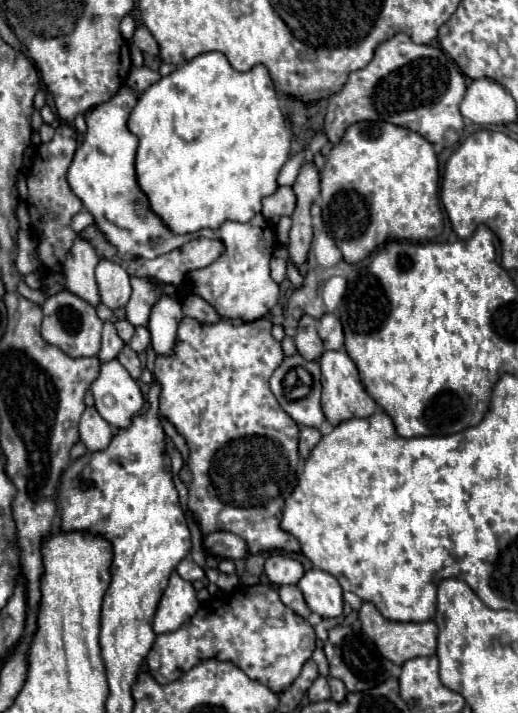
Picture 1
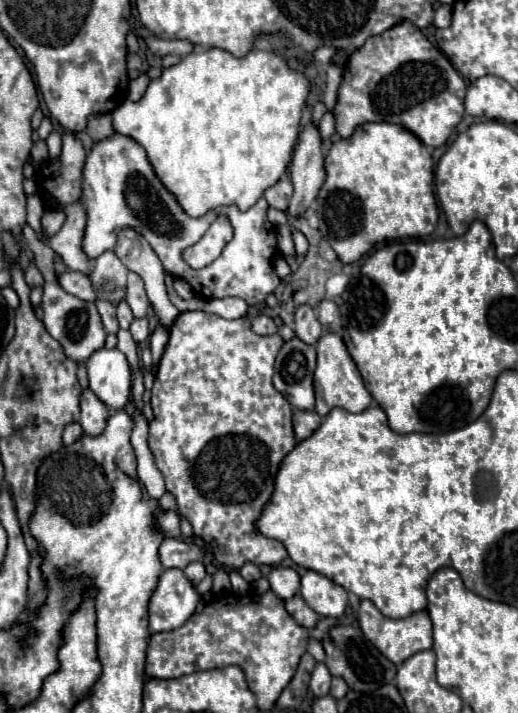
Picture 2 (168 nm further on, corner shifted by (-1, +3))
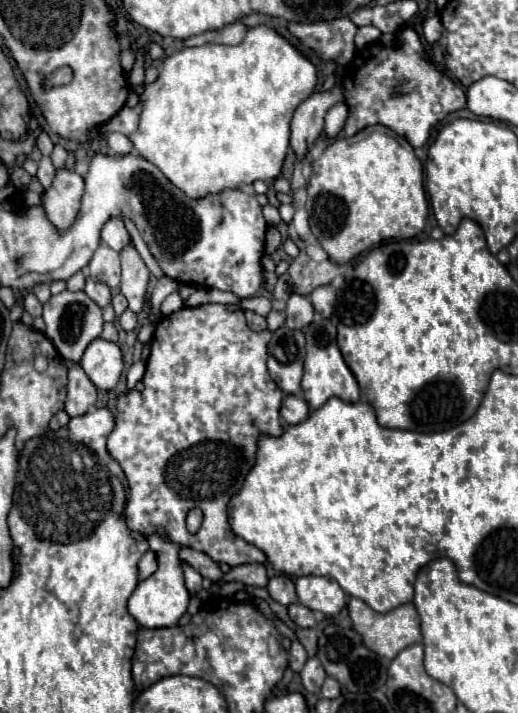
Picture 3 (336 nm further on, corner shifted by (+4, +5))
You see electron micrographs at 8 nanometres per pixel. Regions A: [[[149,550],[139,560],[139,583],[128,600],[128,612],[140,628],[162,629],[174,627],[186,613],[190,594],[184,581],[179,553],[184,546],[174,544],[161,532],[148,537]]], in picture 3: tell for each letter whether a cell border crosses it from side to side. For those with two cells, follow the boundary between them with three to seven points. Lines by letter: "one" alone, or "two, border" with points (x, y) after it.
A: two, border (150, 547), (156, 555), (157, 567), (149, 576), (140, 580)

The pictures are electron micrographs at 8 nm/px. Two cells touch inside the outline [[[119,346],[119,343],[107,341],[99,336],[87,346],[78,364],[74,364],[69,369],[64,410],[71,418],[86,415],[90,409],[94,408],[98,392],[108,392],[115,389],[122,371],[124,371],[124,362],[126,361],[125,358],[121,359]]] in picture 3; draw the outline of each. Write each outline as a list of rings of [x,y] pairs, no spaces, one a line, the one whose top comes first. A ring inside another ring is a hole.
[[[99,336],[87,346],[85,353],[78,361],[98,392],[115,389],[124,371],[126,359],[121,359],[119,346],[119,343],[107,341]]]
[[[74,364],[68,372],[67,395],[64,410],[71,418],[86,415],[95,407],[98,390],[89,380],[80,364]]]

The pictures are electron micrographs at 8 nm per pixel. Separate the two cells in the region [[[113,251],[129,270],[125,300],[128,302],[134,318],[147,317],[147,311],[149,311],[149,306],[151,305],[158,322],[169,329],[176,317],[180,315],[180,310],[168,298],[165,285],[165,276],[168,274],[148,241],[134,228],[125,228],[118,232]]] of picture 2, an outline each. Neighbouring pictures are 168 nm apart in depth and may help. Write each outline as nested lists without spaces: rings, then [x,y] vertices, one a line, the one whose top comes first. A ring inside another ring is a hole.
[[[125,228],[118,232],[113,251],[129,271],[140,275],[142,281],[144,281],[149,304],[153,308],[153,311],[155,311],[155,317],[157,317],[160,324],[165,325],[165,327],[169,329],[176,317],[180,315],[180,310],[177,309],[177,307],[171,303],[170,298],[168,298],[167,287],[165,285],[165,276],[168,274],[164,270],[164,266],[162,266],[158,255],[154,253],[154,250],[152,250],[152,247],[148,244],[148,241],[134,230],[134,228]]]
[[[129,271],[127,275],[127,290],[125,300],[132,310],[134,318],[147,317],[149,311],[149,299],[146,294],[144,281],[140,275]]]

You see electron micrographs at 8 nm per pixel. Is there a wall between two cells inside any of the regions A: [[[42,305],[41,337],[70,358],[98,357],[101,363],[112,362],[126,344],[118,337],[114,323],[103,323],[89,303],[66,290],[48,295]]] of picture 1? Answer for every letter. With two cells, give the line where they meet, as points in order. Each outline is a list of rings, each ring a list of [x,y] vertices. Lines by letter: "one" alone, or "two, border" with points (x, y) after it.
A: two, border (103, 323), (101, 344), (97, 352), (98, 356)

